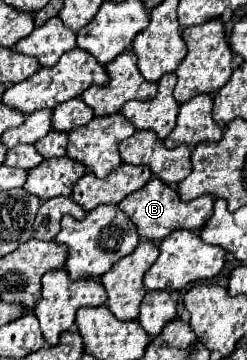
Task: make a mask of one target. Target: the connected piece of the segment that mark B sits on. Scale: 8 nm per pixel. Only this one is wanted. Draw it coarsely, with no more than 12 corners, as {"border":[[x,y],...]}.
{"border":[[158,179],[118,207],[140,237],[202,229],[214,197],[184,203]]}

